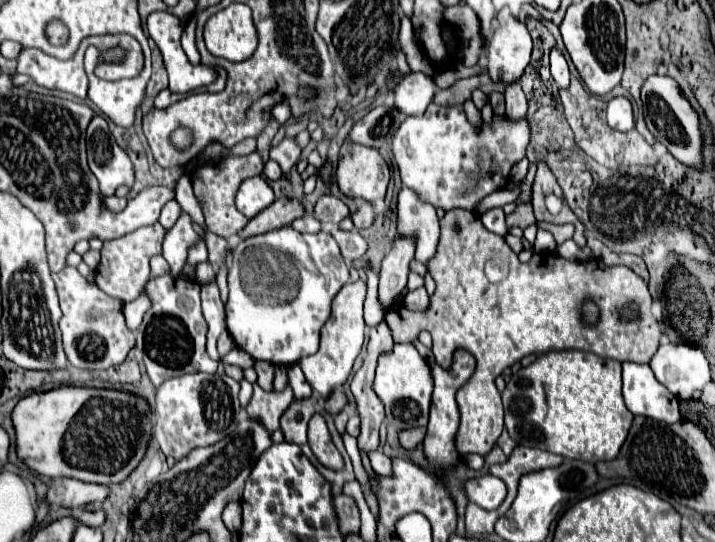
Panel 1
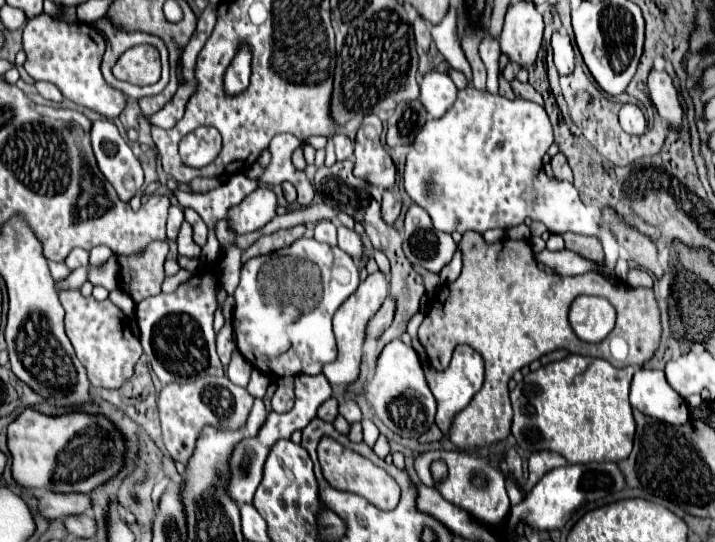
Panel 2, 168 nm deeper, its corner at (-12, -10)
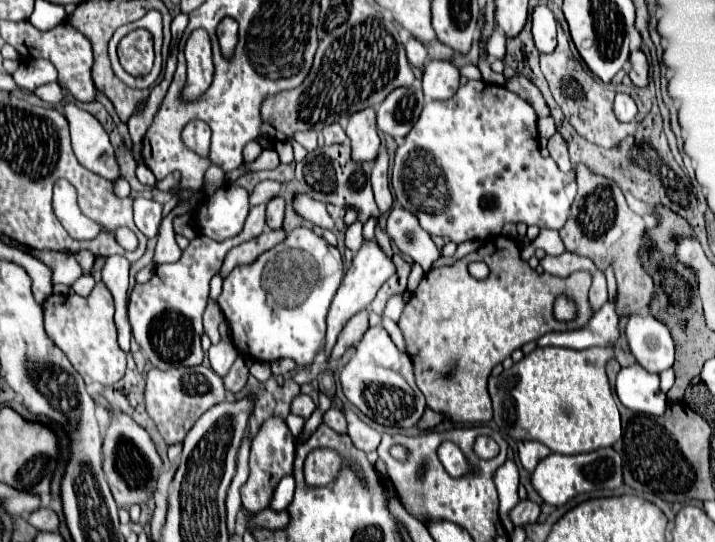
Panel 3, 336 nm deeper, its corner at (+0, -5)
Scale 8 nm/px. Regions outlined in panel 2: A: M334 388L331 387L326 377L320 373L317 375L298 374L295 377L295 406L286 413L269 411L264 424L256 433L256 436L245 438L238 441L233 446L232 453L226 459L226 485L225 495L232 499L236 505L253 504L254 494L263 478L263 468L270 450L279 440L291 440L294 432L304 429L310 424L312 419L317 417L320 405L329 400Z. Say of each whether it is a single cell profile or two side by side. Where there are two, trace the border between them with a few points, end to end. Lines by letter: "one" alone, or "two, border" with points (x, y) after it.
A: one

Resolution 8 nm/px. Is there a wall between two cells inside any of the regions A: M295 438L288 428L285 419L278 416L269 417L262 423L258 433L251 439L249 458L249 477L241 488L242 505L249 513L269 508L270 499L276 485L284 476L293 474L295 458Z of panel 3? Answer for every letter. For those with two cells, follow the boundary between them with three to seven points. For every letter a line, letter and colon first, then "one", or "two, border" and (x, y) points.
A: one

